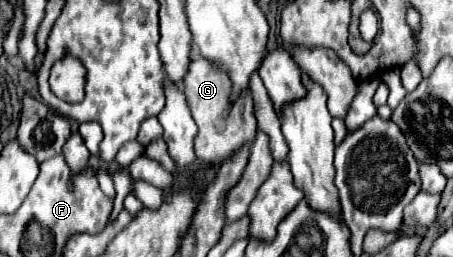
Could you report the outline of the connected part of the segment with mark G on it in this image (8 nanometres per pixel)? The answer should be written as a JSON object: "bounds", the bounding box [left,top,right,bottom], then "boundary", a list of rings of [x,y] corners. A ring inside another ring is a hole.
{"bounds":[185,49,257,163],"boundary":[[[193,49],[189,61],[189,75],[185,75],[185,97],[191,109],[191,115],[199,127],[195,137],[195,155],[207,163],[223,161],[231,153],[235,153],[243,143],[255,139],[257,119],[253,111],[253,97],[251,91],[245,97],[237,97],[233,105],[229,105],[229,77],[221,73],[221,69],[213,69],[205,57]],[[227,113],[227,115],[225,115]]]}

